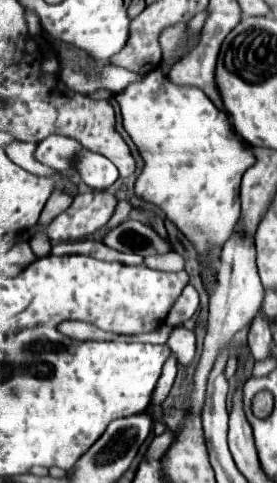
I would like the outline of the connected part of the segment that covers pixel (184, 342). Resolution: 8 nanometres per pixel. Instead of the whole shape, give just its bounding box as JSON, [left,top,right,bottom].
[167,327,195,365]

